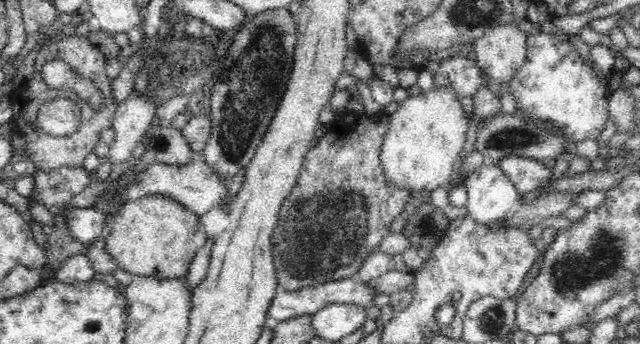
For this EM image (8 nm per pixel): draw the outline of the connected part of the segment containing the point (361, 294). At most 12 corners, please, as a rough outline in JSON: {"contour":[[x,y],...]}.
{"contour":[[355,276],[287,292],[269,318],[283,322],[329,304],[374,305],[378,293]]}

